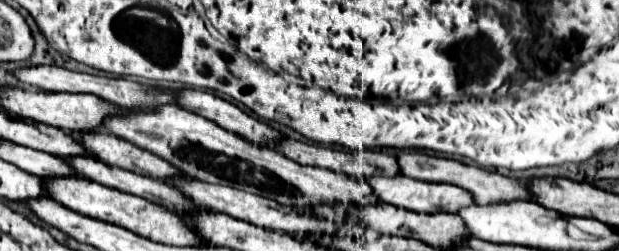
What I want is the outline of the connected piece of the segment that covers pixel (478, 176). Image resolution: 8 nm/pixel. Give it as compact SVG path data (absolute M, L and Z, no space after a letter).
M403 152L397 156L397 164L399 164L401 174L405 174L409 178L459 186L459 188L471 192L471 196L477 204L491 204L497 200L525 200L525 180L505 178L497 172L489 172L489 170L483 170L477 166L467 166L457 160L449 160L449 158L441 158L441 156L427 156L421 152Z

